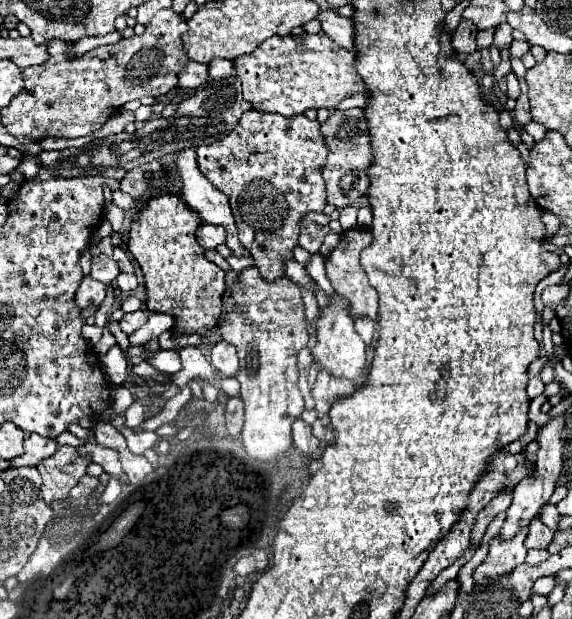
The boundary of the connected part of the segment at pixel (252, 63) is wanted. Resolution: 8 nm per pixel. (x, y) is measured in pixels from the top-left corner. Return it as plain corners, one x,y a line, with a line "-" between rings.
304,33
300,37
274,35
258,51
240,55
232,63
242,81
244,99
264,113
294,117
310,107
334,109
342,99
366,91
362,77
354,71
354,53
338,47
326,33

